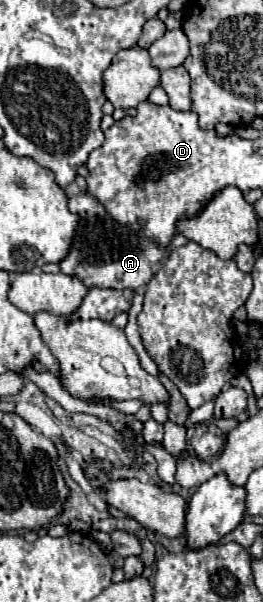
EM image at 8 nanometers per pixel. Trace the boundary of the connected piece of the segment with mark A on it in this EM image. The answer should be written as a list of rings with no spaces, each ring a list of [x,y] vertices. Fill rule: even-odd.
[[[91,194],[71,196],[69,198],[69,210],[79,216],[79,226],[77,226],[73,244],[69,248],[69,254],[59,262],[59,266],[61,266],[63,274],[77,276],[87,288],[129,288],[129,290],[137,290],[137,288],[149,284],[149,280],[155,276],[155,268],[159,266],[159,262],[163,262],[167,258],[167,248],[159,246],[157,242],[151,242],[149,238],[143,238],[141,234],[131,230],[131,226],[123,226],[123,224],[115,222],[107,214],[107,210],[103,210],[103,204],[95,202],[95,198],[91,198]]]

